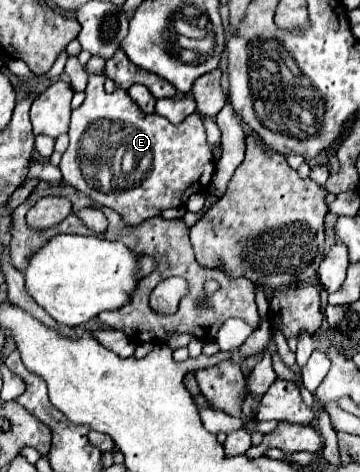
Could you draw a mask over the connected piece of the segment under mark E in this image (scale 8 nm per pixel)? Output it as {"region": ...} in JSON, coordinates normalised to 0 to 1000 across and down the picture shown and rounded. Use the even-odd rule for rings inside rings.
{"region":[[[247,157],[236,199],[236,216],[197,242],[197,305],[164,347],[186,390],[242,411],[258,428],[269,428],[269,436],[314,441],[325,453],[336,453],[353,479],[381,479],[464,441],[514,436],[531,411],[569,407],[581,398],[592,373],[592,326],[575,305],[564,252],[550,235],[525,244],[503,263],[481,267],[442,242],[397,242],[342,186],[297,199],[286,191],[286,161],[275,157]]]}

